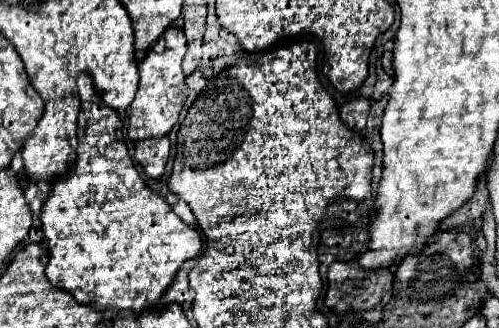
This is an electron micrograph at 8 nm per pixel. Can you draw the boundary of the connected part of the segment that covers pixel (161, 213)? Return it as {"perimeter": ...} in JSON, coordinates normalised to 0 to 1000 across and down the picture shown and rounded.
{"perimeter":[[[156,232],[156,274],[164,323],[156,354],[152,494],[140,537],[124,537],[116,561],[104,561],[80,652],[100,762],[92,841],[104,872],[140,890],[160,927],[176,927],[196,945],[261,939],[269,951],[285,951],[325,909],[361,811],[401,768],[405,720],[389,689],[369,683],[325,598],[309,591],[293,567],[257,470],[236,341],[204,317],[180,232]]]}

